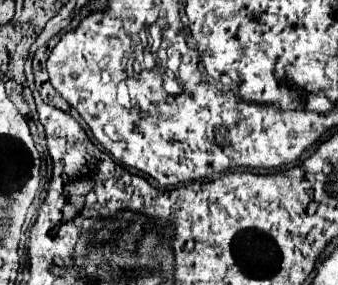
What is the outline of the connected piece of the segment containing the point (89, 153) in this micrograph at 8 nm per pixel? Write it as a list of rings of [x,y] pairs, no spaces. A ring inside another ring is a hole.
[[[33,89],[33,97],[35,97],[35,105],[37,105],[37,113],[39,113],[39,121],[45,127],[45,135],[47,135],[47,149],[49,155],[53,159],[53,173],[55,175],[91,175],[93,179],[93,159],[99,157],[99,149],[89,141],[87,133],[83,131],[83,127],[65,111],[59,111],[47,103],[43,103],[43,99],[39,97],[39,93]]]

